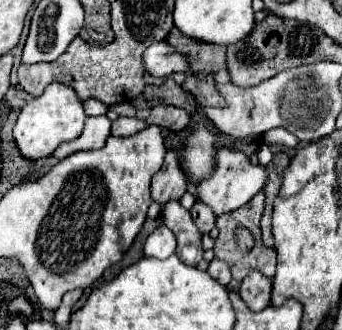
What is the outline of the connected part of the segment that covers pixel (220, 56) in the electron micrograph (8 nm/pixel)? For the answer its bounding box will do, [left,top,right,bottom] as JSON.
[168,27,226,75]

